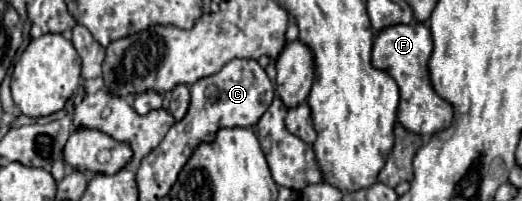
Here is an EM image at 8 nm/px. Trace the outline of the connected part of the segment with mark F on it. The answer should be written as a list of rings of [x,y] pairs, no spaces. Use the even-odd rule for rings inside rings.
[[[411,22],[411,24],[393,24],[383,28],[375,42],[373,42],[373,66],[389,72],[397,86],[399,86],[399,108],[397,118],[399,122],[415,134],[431,136],[435,132],[441,132],[451,126],[453,120],[453,108],[447,100],[443,100],[431,86],[427,60],[433,50],[433,40],[427,30],[427,24],[423,22]]]

